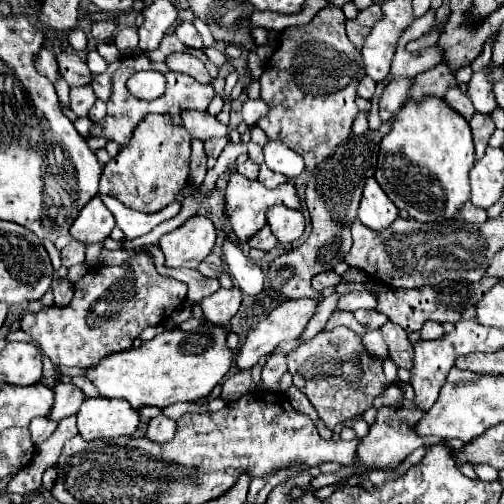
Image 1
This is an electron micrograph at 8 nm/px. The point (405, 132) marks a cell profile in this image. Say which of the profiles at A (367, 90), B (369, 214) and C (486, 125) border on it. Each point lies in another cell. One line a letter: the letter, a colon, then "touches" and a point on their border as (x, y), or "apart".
A: apart
B: touches (385, 193)
C: touches (472, 139)

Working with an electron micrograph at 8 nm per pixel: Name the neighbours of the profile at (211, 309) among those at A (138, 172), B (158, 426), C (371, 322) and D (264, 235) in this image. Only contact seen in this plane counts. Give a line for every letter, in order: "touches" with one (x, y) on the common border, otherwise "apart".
A: apart
B: apart
C: apart
D: apart

